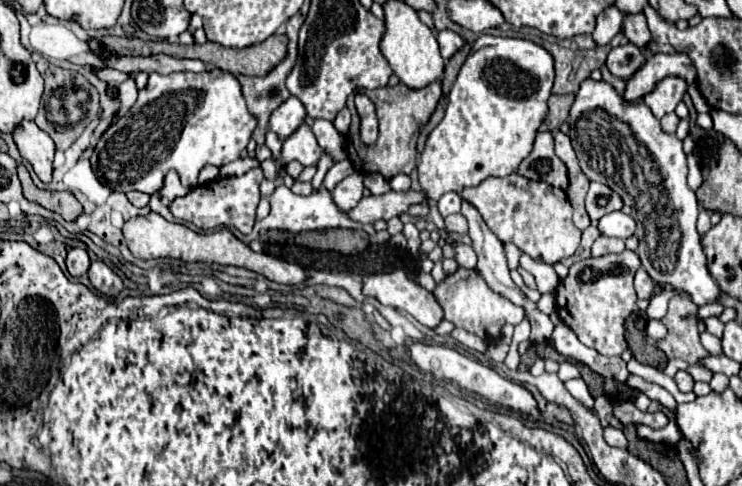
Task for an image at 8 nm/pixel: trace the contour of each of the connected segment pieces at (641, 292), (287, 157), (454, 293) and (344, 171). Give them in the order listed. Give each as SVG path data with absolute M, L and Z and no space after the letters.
M641 267L635 275L635 291L639 299L649 299L655 293L655 283L653 279L647 275L647 271Z
M303 123L289 139L283 141L283 155L279 159L279 171L289 161L297 159L303 167L315 167L321 155L321 147L313 137L313 131Z
M459 267L453 275L447 275L441 283L437 283L437 287L433 289L433 295L445 309L447 321L451 321L455 327L475 333L477 337L481 337L487 343L491 343L495 337L499 337L501 325L505 325L505 323L517 325L525 317L525 309L511 303L507 297L493 293L493 289L489 289L485 279L475 269Z
M345 159L345 161L339 161L339 163L335 163L329 171L327 171L327 175L325 175L325 187L329 189L329 191L333 191L335 189L335 185L339 183L339 181L343 181L345 177L349 177L351 173L355 173L355 169L353 169L353 165L351 165L351 161L349 159Z

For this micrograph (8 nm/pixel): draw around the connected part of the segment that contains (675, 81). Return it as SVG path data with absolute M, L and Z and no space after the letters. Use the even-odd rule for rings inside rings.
M665 77L643 97L643 103L651 109L651 113L657 119L661 119L663 115L675 111L677 103L683 99L685 91L687 91L687 83L683 79Z

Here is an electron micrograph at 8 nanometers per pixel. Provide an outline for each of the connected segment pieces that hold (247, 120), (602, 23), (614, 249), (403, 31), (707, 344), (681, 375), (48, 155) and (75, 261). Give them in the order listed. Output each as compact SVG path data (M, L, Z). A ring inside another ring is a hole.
M223 69L171 75L151 73L135 105L97 141L91 167L105 187L121 193L141 191L155 195L161 191L169 169L179 173L185 187L195 187L197 175L205 165L221 167L239 159L255 127L257 119L249 113L241 83L233 73Z
M609 5L609 9L605 9L597 17L597 27L593 31L595 43L597 45L607 45L621 31L621 21L623 19L625 19L625 15L615 5Z
M599 237L593 247L591 247L591 255L593 257L601 257L601 255L607 255L607 253L621 253L625 249L625 243L623 239L617 239L617 237Z
M387 1L383 5L383 9L385 9L387 31L385 31L385 37L381 41L381 53L389 61L393 73L409 89L423 89L425 85L439 81L443 77L445 61L439 53L439 45L437 45L433 31L425 23L421 23L421 19L417 17L413 7L405 5L401 1Z
M703 331L703 333L701 333L701 343L703 343L703 347L705 347L709 353L721 355L721 339L717 339L715 335Z
M677 371L675 383L677 383L677 387L679 387L681 393L687 393L687 391L693 389L693 377L687 371Z
M23 121L21 127L13 133L13 139L19 147L21 157L33 165L35 173L43 183L49 183L53 175L53 155L55 155L53 139L43 129L39 129L35 121Z
M73 247L73 249L69 249L65 263L67 263L67 271L69 271L73 277L81 277L81 275L87 273L87 269L89 269L89 255L87 255L87 251L81 249L81 247Z

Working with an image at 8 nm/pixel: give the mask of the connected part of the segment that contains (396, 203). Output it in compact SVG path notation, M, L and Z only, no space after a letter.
M409 189L407 193L389 191L385 195L371 195L371 197L363 197L359 205L351 209L347 215L359 223L375 223L377 219L389 221L405 213L411 205L421 203L425 197L427 195L423 191L413 191L413 189Z

